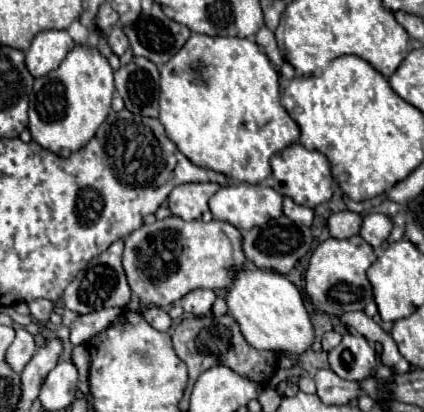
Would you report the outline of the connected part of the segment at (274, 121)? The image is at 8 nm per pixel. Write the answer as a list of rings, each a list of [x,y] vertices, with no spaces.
[[[193,34],[161,68],[159,120],[169,140],[173,140],[193,164],[249,184],[265,180],[271,174],[269,158],[299,140],[299,126],[279,104],[279,74],[263,50],[249,38]]]

